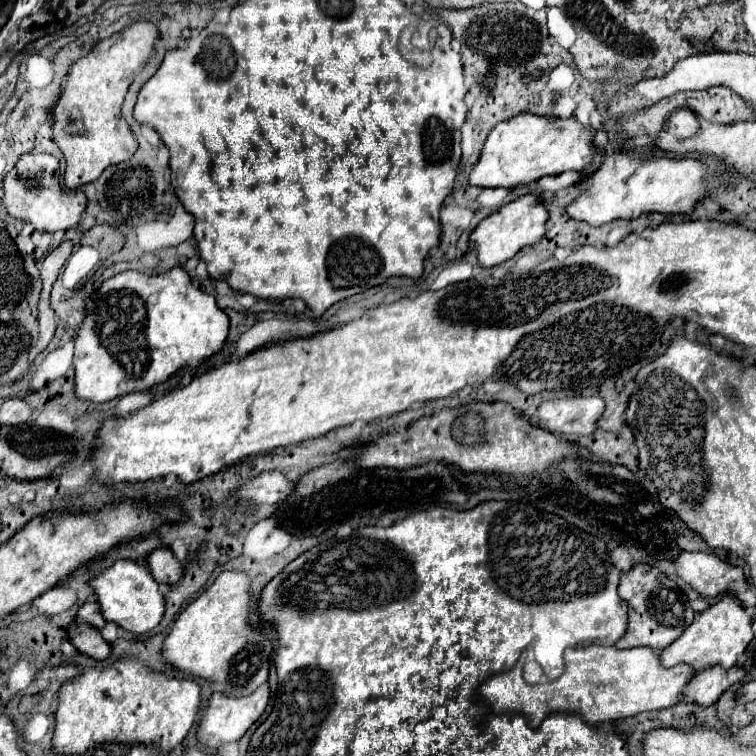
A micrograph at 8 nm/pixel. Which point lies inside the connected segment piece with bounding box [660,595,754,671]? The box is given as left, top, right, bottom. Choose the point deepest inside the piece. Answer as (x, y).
(720, 634)

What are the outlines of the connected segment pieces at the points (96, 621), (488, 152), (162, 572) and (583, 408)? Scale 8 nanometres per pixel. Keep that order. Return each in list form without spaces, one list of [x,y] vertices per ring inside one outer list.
[[[86,601],[80,609],[78,609],[78,615],[76,615],[76,623],[88,623],[96,629],[102,629],[104,627],[104,619],[100,617],[100,605],[96,601]]]
[[[530,113],[512,117],[510,121],[498,123],[480,153],[478,163],[468,175],[468,183],[476,187],[506,187],[528,185],[546,175],[560,175],[564,171],[580,171],[592,161],[594,135],[590,125],[570,119],[546,119]]]
[[[160,547],[148,553],[146,567],[158,583],[176,583],[182,577],[182,567],[168,547]]]
[[[598,395],[546,399],[538,407],[542,425],[552,433],[590,435],[596,429],[596,419],[604,411],[604,401]]]

